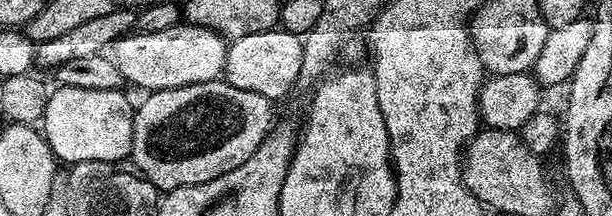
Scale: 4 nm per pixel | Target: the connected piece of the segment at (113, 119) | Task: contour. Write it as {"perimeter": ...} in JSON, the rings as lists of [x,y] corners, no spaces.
{"perimeter":[[[57,85],[49,93],[46,112],[42,123],[42,133],[52,153],[61,163],[110,162],[120,164],[132,153],[133,103],[128,103],[123,89],[98,91],[94,88],[80,88]]]}

